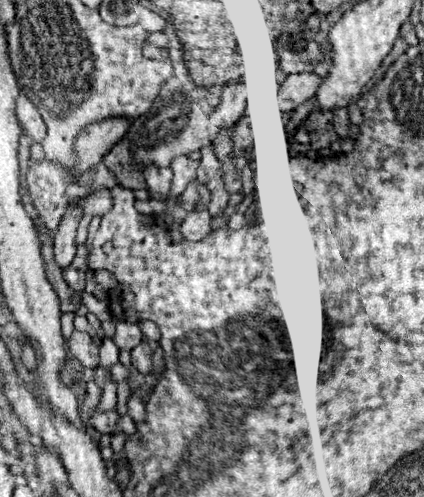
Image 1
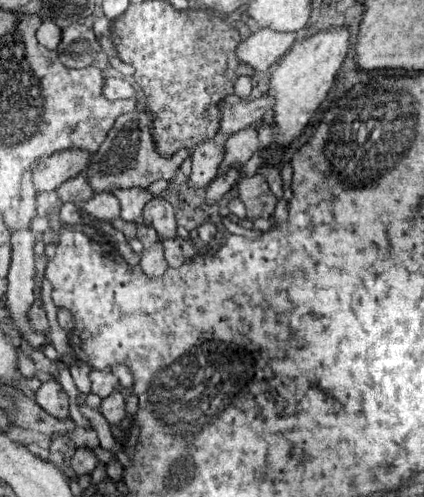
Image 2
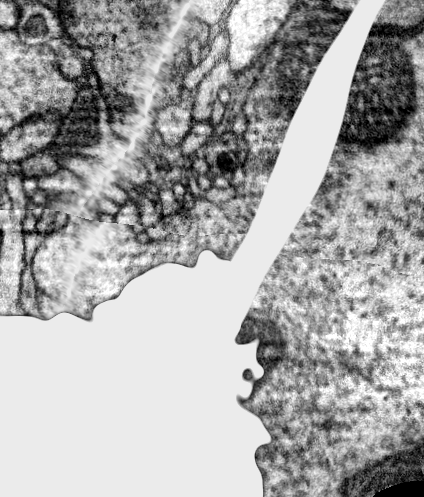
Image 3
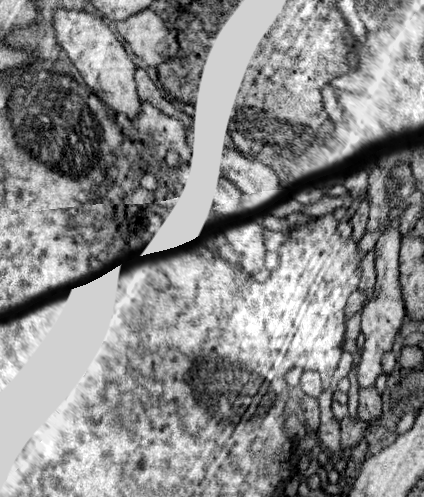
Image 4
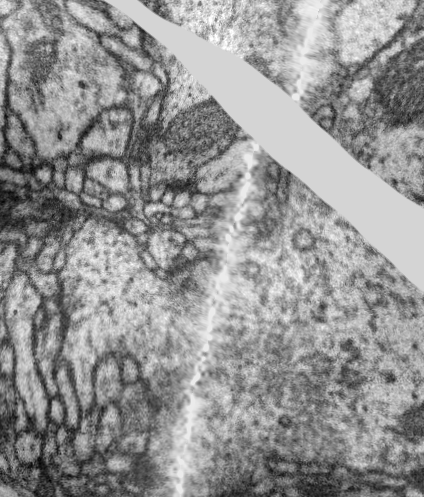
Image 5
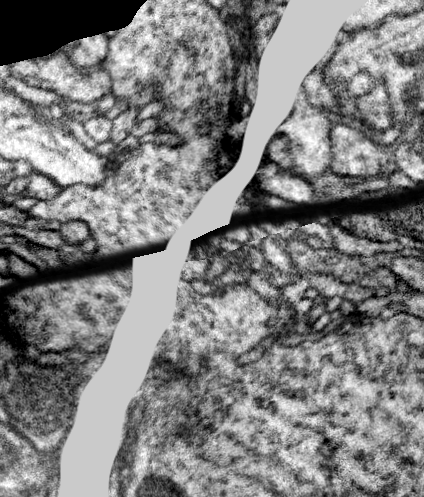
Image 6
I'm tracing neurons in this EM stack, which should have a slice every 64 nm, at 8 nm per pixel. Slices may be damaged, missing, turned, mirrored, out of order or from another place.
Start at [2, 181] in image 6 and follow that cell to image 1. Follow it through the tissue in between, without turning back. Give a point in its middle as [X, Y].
[86, 351]

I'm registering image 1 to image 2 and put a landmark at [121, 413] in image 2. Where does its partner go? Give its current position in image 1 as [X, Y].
[149, 369]

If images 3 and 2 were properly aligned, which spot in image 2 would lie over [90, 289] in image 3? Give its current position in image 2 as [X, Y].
[98, 321]

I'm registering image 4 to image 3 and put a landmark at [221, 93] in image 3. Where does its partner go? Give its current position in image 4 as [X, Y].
[166, 143]

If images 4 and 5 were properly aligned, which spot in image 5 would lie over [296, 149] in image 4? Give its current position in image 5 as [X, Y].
[178, 145]

